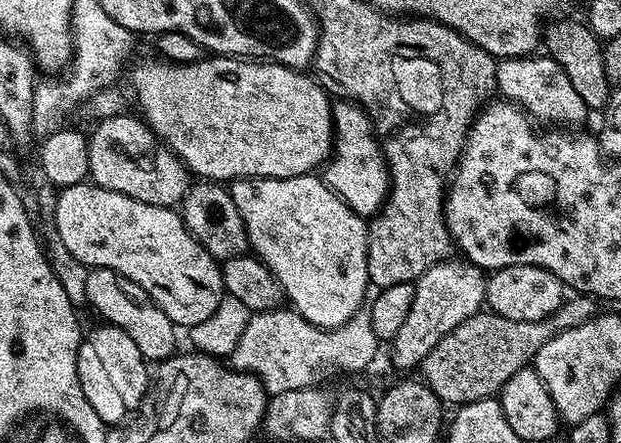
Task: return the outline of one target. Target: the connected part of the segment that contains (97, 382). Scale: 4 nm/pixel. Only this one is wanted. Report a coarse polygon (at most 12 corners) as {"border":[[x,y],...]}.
{"border":[[116,326],[88,329],[77,376],[105,424],[138,410],[149,363]]}

